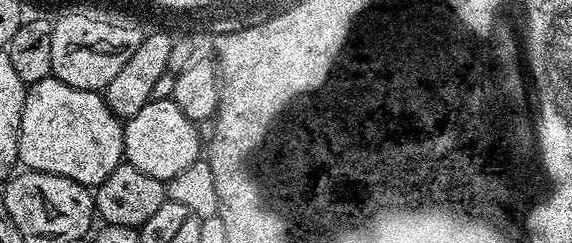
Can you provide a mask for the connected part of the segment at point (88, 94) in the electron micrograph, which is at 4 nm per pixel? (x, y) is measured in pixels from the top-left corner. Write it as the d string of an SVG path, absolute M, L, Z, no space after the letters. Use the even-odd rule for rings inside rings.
M50 75L26 88L17 155L20 164L26 170L65 176L67 179L74 180L75 183L96 187L123 164L125 127L122 118L114 115L109 104L105 102L104 96L98 90L71 87L58 77Z

